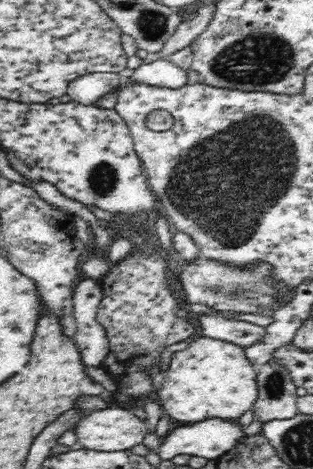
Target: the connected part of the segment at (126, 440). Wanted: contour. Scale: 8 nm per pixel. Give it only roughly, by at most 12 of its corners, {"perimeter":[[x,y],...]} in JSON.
{"perimeter":[[123,406],[90,412],[73,428],[85,449],[129,451],[147,422]]}

